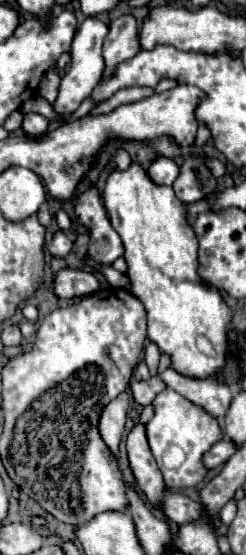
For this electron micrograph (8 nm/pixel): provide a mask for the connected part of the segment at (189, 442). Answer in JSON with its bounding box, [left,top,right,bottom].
[146,387,222,489]

